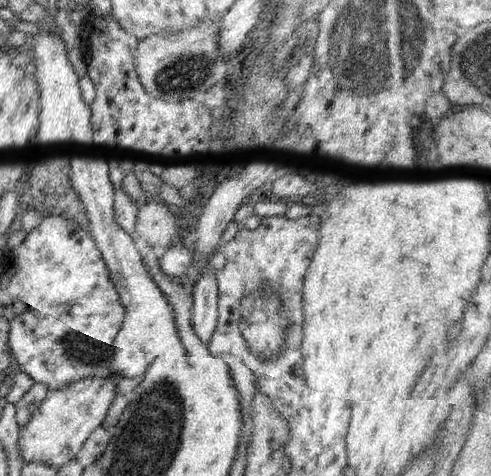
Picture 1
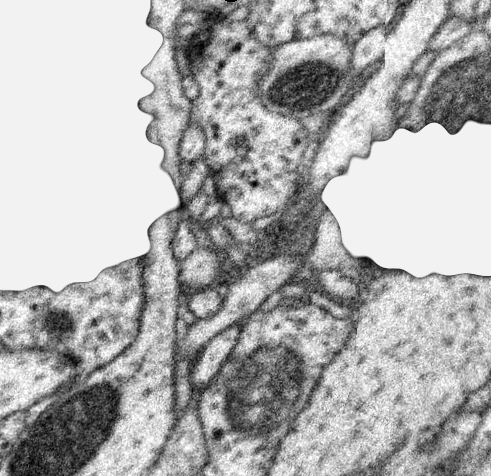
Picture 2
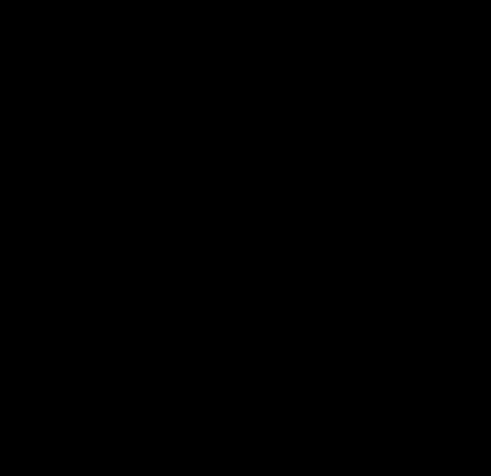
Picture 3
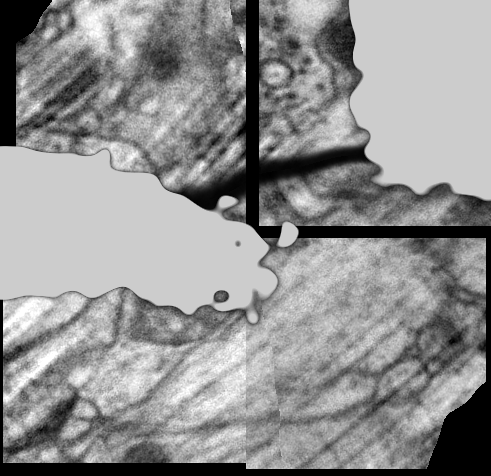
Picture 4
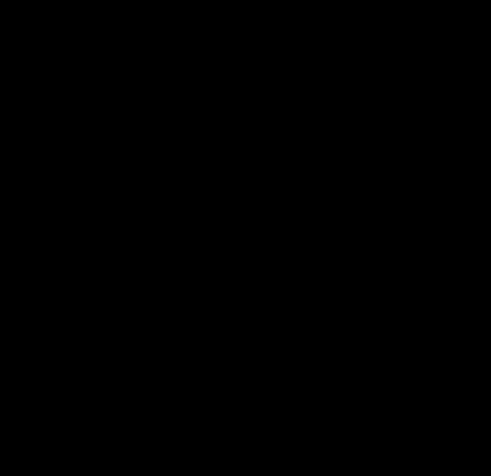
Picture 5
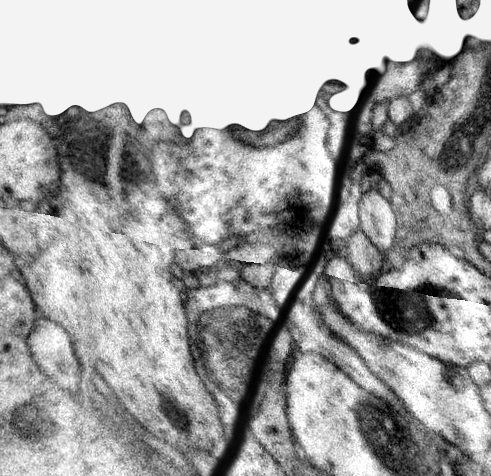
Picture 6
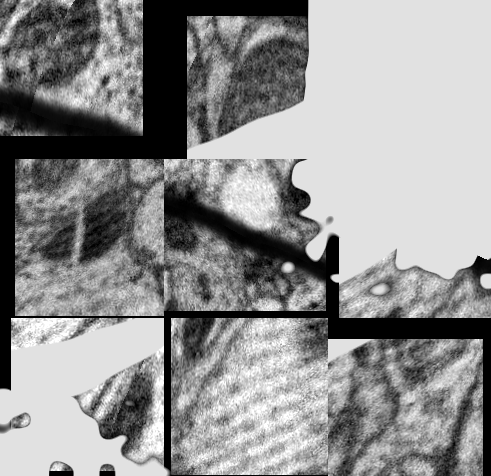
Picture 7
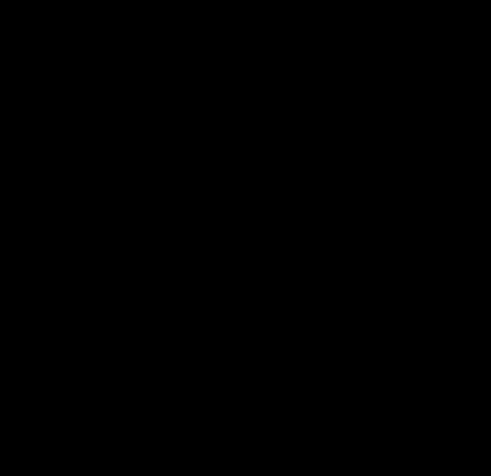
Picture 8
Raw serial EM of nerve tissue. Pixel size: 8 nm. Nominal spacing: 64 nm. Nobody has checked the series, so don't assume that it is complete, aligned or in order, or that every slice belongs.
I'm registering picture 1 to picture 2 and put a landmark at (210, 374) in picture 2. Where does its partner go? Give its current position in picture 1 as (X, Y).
(212, 318)

